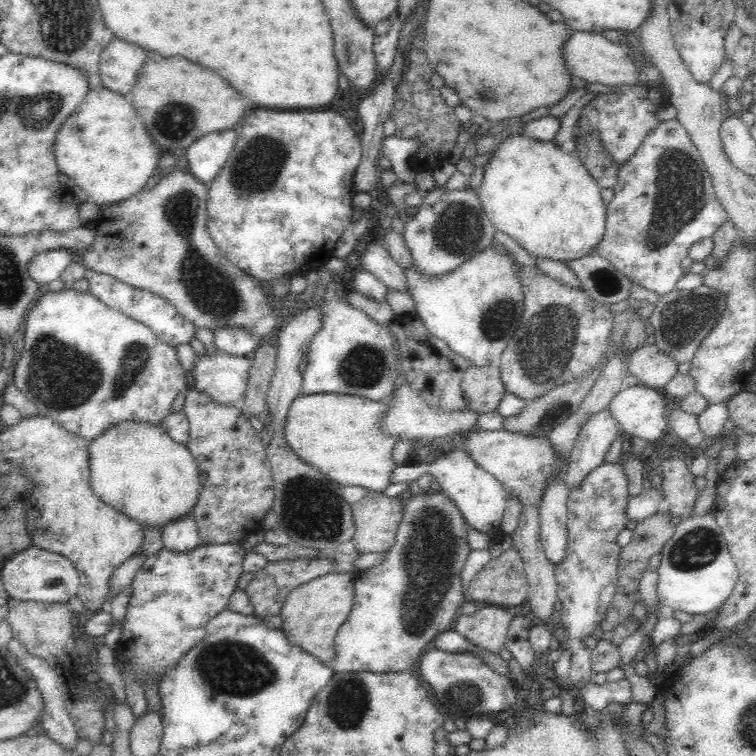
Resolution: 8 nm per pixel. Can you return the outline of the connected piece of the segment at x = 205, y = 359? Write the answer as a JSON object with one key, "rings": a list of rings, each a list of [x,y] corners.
{"rings":[[[215,349],[212,353],[196,356],[194,370],[189,373],[188,388],[208,395],[219,406],[239,406],[249,379],[250,357],[238,357]]]}

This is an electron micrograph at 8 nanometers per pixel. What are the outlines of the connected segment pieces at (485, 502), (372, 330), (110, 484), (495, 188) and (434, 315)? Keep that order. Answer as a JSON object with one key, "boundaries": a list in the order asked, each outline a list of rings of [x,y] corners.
{"boundaries":[[[[457,444],[456,448],[448,456],[442,456],[431,463],[396,466],[392,470],[389,485],[399,483],[411,483],[414,485],[415,481],[424,474],[430,474],[432,478],[436,478],[440,486],[442,486],[443,493],[454,501],[470,528],[474,528],[479,533],[487,534],[490,538],[494,538],[495,534],[500,531],[500,522],[504,510],[506,510],[508,489],[490,473],[478,467],[470,459],[470,455],[466,453],[464,445]]],[[[326,289],[320,298],[320,330],[314,334],[305,352],[305,368],[303,376],[303,394],[349,394],[376,401],[390,394],[394,382],[400,378],[399,353],[397,345],[387,325],[381,325],[364,312],[344,304],[334,289]]],[[[118,422],[88,441],[87,459],[96,496],[143,527],[162,527],[196,504],[201,482],[198,465],[188,447],[172,441],[160,423]]],[[[522,130],[510,134],[506,139],[497,140],[491,157],[483,168],[483,180],[476,194],[484,213],[496,230],[514,238],[534,258],[552,258],[561,263],[568,263],[590,254],[592,250],[596,251],[598,242],[604,236],[607,207],[602,201],[602,190],[598,183],[592,179],[590,172],[578,157],[565,154],[552,141],[536,141]]],[[[494,248],[484,249],[456,270],[434,278],[417,274],[412,269],[403,268],[403,272],[406,292],[415,302],[414,312],[422,319],[432,337],[444,340],[454,353],[468,359],[470,366],[483,367],[500,360],[524,312],[524,293],[515,274],[515,258],[509,251],[496,253]]]]}

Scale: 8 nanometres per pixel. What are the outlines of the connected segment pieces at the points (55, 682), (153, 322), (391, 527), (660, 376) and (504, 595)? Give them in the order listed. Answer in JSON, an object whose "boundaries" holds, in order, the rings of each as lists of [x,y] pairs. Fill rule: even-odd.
{"boundaries":[[[[12,638],[12,640],[8,642],[7,650],[18,659],[18,663],[20,663],[20,665],[22,665],[22,667],[32,676],[38,691],[40,691],[40,695],[42,695],[41,728],[43,728],[52,740],[60,743],[62,747],[70,750],[75,749],[77,744],[77,730],[76,725],[73,723],[72,717],[69,715],[68,709],[66,708],[62,676],[58,675],[49,664],[46,664],[45,660],[30,655],[16,638]]],[[[87,270],[85,278],[88,279],[89,293],[93,294],[100,302],[106,306],[118,309],[122,314],[130,317],[132,320],[144,323],[150,327],[150,330],[170,346],[186,344],[194,338],[194,323],[186,320],[176,307],[165,298],[150,292],[130,286],[108,274],[101,274],[94,270]]],[[[368,491],[366,496],[351,505],[355,533],[352,538],[358,553],[384,553],[394,544],[394,534],[402,518],[403,497],[386,497],[382,492]]],[[[652,341],[636,346],[628,354],[629,372],[638,378],[640,385],[662,388],[675,374],[679,365],[668,355],[660,353]]],[[[512,548],[496,558],[478,572],[466,589],[467,599],[483,600],[510,607],[523,606],[527,602],[529,582],[523,556]]]]}

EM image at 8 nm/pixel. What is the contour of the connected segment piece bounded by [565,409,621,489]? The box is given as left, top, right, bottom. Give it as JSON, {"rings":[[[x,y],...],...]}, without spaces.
{"rings":[[[608,409],[594,414],[585,424],[582,424],[571,452],[565,478],[570,489],[578,486],[590,470],[594,470],[604,462],[608,448],[620,434],[619,426]]]}

